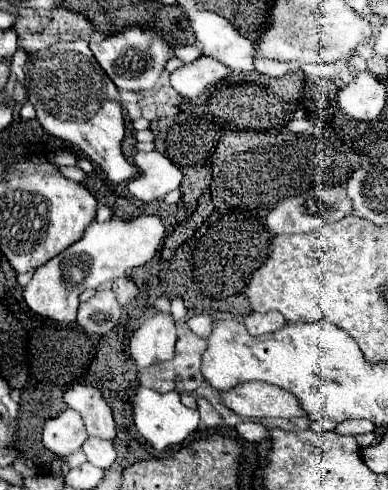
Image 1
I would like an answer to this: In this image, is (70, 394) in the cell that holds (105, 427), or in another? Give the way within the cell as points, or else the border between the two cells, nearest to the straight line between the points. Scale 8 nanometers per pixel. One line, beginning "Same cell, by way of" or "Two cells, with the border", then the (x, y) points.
Same cell, by way of (93, 412)

